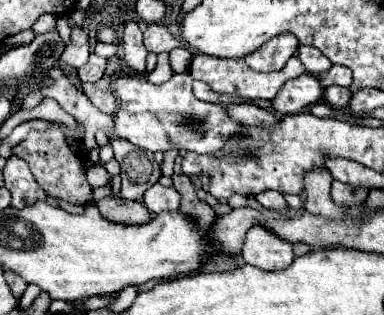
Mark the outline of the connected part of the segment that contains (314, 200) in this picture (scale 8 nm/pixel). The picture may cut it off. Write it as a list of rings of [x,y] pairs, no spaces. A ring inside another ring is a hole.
[[[312,168],[312,172],[306,172],[304,188],[306,188],[306,202],[304,208],[312,214],[324,216],[328,220],[340,220],[344,216],[344,208],[336,206],[330,196],[330,184],[332,174],[328,168]]]

